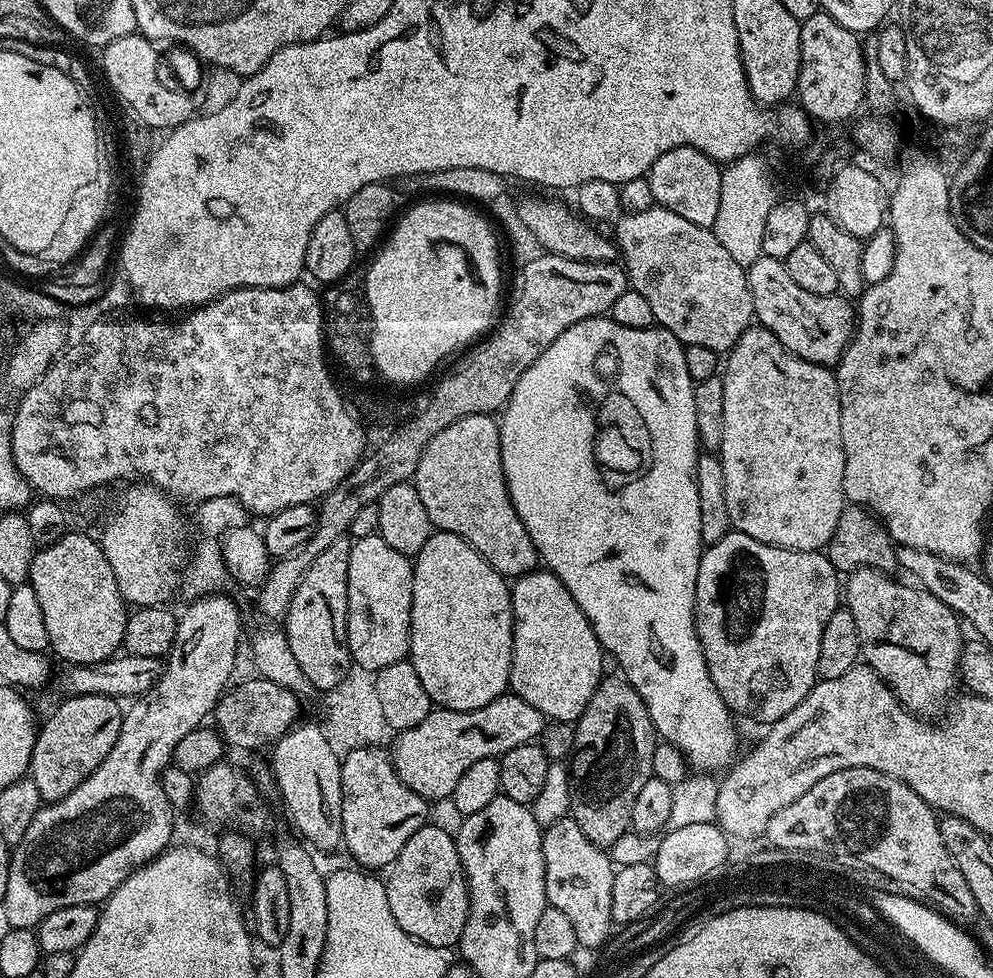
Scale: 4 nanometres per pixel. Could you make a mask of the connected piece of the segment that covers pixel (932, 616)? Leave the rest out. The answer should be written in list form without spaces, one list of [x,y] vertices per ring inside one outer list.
[[[855,568],[847,573],[843,581],[842,600],[854,614],[854,626],[858,626],[863,663],[873,668],[888,683],[903,708],[921,718],[936,718],[932,716],[945,711],[944,703],[947,702],[948,695],[955,690],[956,684],[958,685],[960,654],[966,643],[966,637],[960,633],[962,621],[950,610],[950,606],[946,606],[946,602],[938,602],[934,594],[911,583],[899,584],[898,581],[891,580],[892,578],[875,568]]]

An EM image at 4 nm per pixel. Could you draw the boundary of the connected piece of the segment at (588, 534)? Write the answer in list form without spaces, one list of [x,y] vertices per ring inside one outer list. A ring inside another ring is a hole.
[[[608,314],[574,322],[574,326],[570,326],[570,330],[562,330],[562,334],[558,334],[558,338],[554,338],[554,342],[550,342],[550,346],[546,346],[538,358],[534,358],[530,370],[518,378],[498,423],[504,481],[514,510],[518,510],[518,518],[522,518],[522,526],[526,526],[526,534],[530,534],[543,567],[555,574],[566,590],[570,590],[574,602],[578,602],[582,614],[586,614],[601,648],[611,659],[612,656],[616,659],[623,679],[634,686],[634,690],[638,690],[642,702],[646,702],[646,710],[656,728],[657,737],[663,743],[679,748],[693,769],[704,774],[716,774],[727,769],[737,759],[737,721],[710,678],[710,670],[706,666],[704,651],[696,633],[696,583],[702,551],[702,510],[698,510],[696,463],[702,455],[702,449],[694,418],[694,381],[690,370],[686,370],[684,350],[685,345],[680,343],[677,336],[659,326],[630,330],[630,326],[615,324]]]

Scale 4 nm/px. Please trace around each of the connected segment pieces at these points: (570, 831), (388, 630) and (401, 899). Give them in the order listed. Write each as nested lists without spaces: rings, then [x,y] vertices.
[[[571,818],[556,820],[543,829],[544,841],[542,854],[544,855],[544,881],[546,882],[546,898],[549,905],[557,907],[570,918],[571,925],[577,934],[577,942],[582,946],[599,949],[599,944],[607,945],[609,936],[614,932],[612,911],[610,910],[610,890],[612,889],[612,874],[614,861],[605,849],[600,848],[582,830],[578,830],[578,822]]]
[[[380,535],[353,543],[348,563],[348,649],[352,663],[378,673],[408,656],[413,561],[386,546]]]
[[[435,822],[423,824],[414,834],[410,834],[410,842],[402,846],[398,858],[390,865],[388,874],[386,883],[390,912],[394,914],[394,920],[398,922],[398,926],[402,926],[406,934],[430,946],[455,949],[460,943],[462,930],[468,921],[468,879],[462,862],[458,858],[453,833],[439,828]]]

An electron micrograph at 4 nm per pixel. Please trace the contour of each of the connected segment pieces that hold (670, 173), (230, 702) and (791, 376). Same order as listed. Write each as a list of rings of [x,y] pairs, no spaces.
[[[682,146],[664,152],[662,158],[658,158],[646,173],[646,178],[650,182],[650,190],[654,190],[654,198],[659,207],[674,210],[674,214],[682,214],[682,218],[694,222],[694,226],[712,228],[721,197],[721,169],[721,165],[702,154],[702,150]]]
[[[253,679],[242,681],[237,688],[229,687],[216,703],[214,727],[224,737],[225,745],[232,747],[233,744],[236,748],[260,748],[263,744],[271,745],[295,728],[301,719],[302,700],[299,696],[272,681]]]
[[[753,326],[747,328],[738,338],[738,342],[727,353],[722,364],[722,442],[718,455],[722,462],[722,474],[726,482],[726,510],[730,510],[730,522],[737,532],[746,534],[763,544],[778,546],[795,552],[818,552],[827,549],[830,538],[834,534],[834,526],[838,526],[838,518],[846,507],[844,499],[844,451],[842,450],[842,422],[840,421],[840,395],[836,385],[836,374],[831,367],[814,362],[806,362],[798,358],[770,330]]]

